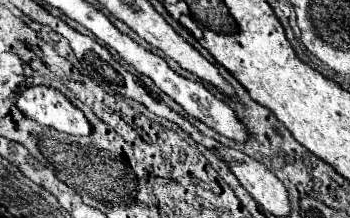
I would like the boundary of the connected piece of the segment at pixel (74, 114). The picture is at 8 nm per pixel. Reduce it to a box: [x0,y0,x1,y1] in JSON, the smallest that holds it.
[17,86,93,136]

